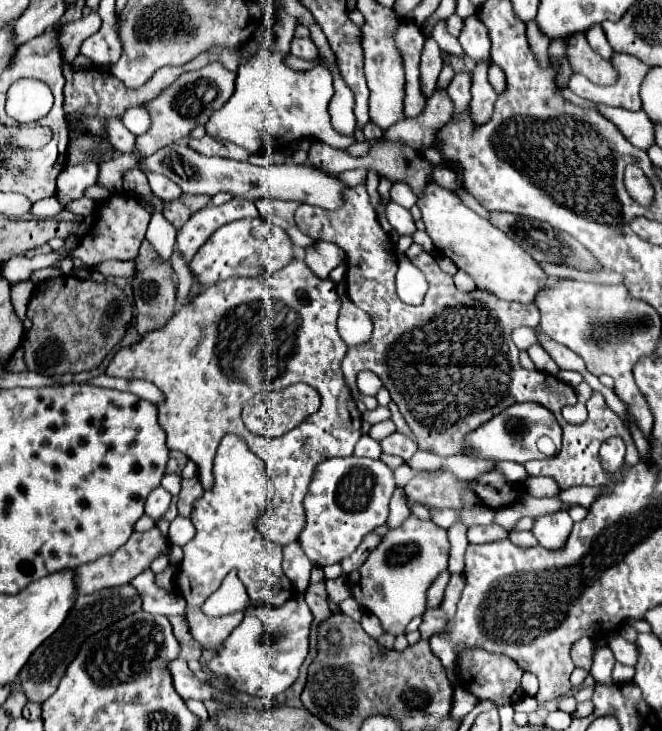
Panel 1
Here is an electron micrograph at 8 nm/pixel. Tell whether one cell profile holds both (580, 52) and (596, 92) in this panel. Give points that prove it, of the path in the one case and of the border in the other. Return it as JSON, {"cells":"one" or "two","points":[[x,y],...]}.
{"cells":"two","points":[[574,74],[583,74],[583,76],[586,76],[594,83],[611,85],[616,82],[616,70],[610,61]]}

